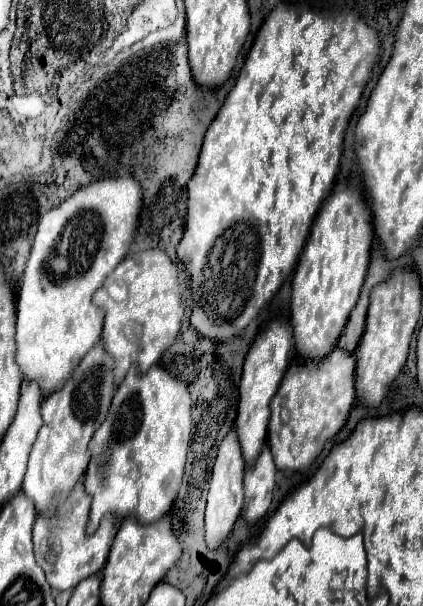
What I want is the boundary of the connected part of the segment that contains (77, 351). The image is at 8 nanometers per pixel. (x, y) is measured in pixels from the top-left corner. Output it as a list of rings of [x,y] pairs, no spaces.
[[[89,186],[79,188],[59,208],[39,220],[39,228],[17,294],[17,364],[27,380],[37,380],[43,394],[55,392],[77,366],[77,360],[97,344],[103,330],[103,312],[91,304],[93,294],[105,282],[135,242],[143,192],[141,186]]]

